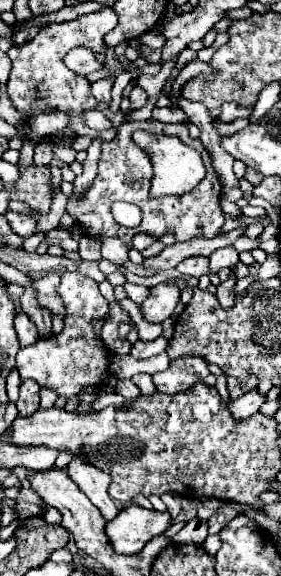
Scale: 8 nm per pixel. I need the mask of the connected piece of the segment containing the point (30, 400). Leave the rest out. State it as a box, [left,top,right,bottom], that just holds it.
[17,381,39,417]

